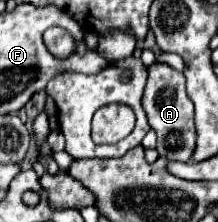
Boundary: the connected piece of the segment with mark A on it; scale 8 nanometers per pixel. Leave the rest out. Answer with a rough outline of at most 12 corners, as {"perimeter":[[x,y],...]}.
{"perimeter":[[154,63],[142,107],[156,151],[188,161],[196,147],[186,79]]}

